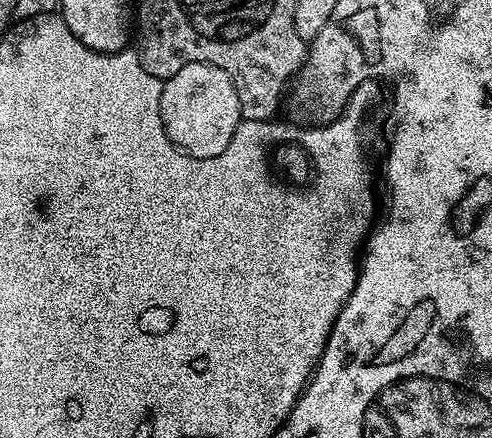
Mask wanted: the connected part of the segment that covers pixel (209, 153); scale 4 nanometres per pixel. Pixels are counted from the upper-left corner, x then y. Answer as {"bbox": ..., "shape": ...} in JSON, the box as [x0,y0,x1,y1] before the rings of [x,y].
{"bbox":[160,62,242,159],"shape":[[[193,62],[163,81],[160,116],[165,134],[174,146],[198,159],[220,156],[242,121],[239,97],[231,77],[222,68],[207,62]]]}

